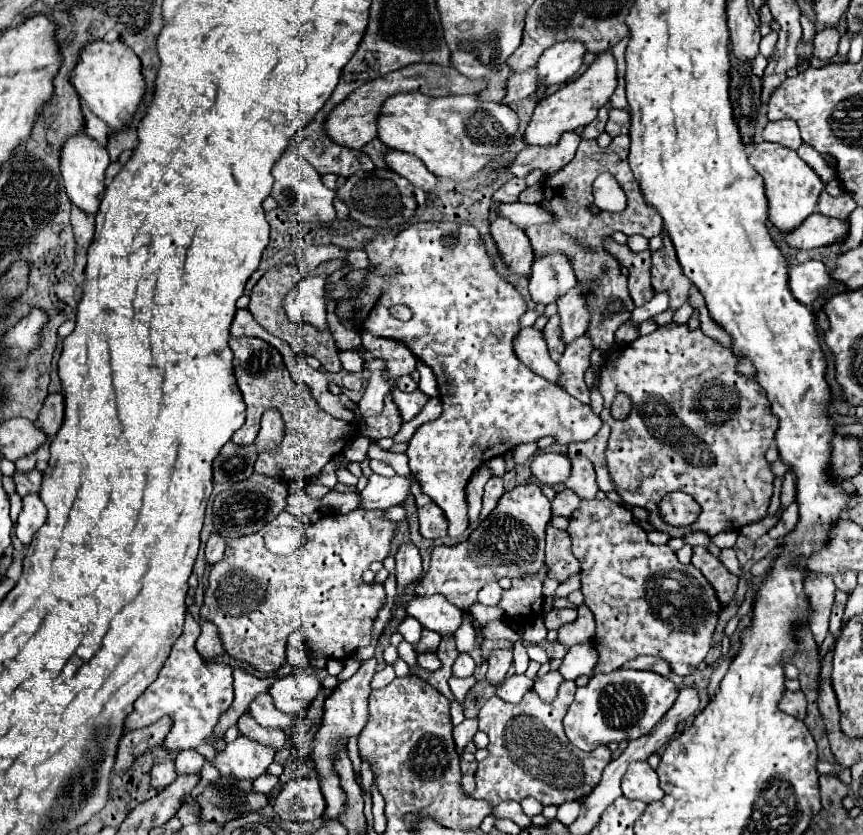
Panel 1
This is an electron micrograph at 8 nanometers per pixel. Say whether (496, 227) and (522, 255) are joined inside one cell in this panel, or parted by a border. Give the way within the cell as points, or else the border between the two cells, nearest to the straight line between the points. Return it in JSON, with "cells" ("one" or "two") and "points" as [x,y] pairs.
{"cells":"one","points":[[518,247]]}

